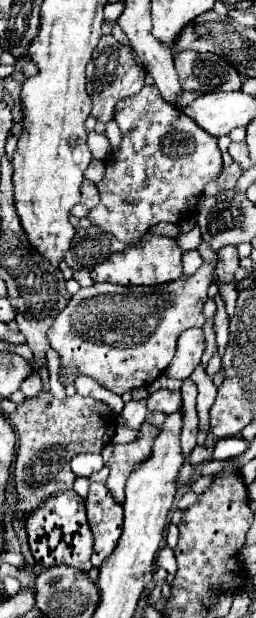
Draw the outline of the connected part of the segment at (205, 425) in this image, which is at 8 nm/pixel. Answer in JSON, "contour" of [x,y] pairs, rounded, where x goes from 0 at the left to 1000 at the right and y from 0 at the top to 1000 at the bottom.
{"contour":[[[785,591],[766,594],[742,612],[770,623],[773,641],[766,662],[777,676],[777,694],[816,697],[816,663],[848,641],[848,628]]]}

